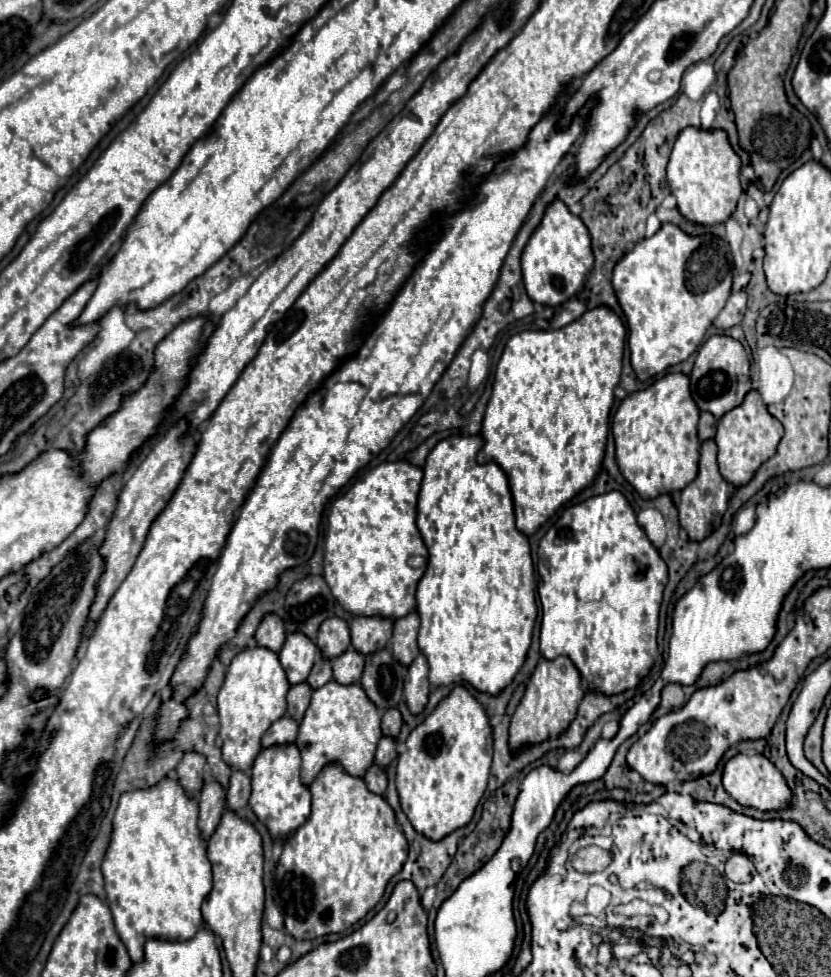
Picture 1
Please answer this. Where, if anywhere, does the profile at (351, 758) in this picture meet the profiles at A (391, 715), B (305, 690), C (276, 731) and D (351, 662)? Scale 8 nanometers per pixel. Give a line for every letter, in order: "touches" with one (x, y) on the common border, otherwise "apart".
A: touches (380, 724)
B: touches (307, 707)
C: touches (297, 733)
D: touches (345, 684)

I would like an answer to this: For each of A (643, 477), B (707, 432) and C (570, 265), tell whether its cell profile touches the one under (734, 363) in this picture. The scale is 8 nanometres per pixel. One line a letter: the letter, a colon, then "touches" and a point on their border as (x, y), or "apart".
A: touches (691, 394)
B: touches (710, 412)
C: apart

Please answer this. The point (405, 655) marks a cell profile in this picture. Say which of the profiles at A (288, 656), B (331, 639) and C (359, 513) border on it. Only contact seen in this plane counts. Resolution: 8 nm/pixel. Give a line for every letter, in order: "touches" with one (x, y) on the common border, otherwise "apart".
A: apart
B: apart
C: touches (405, 615)

